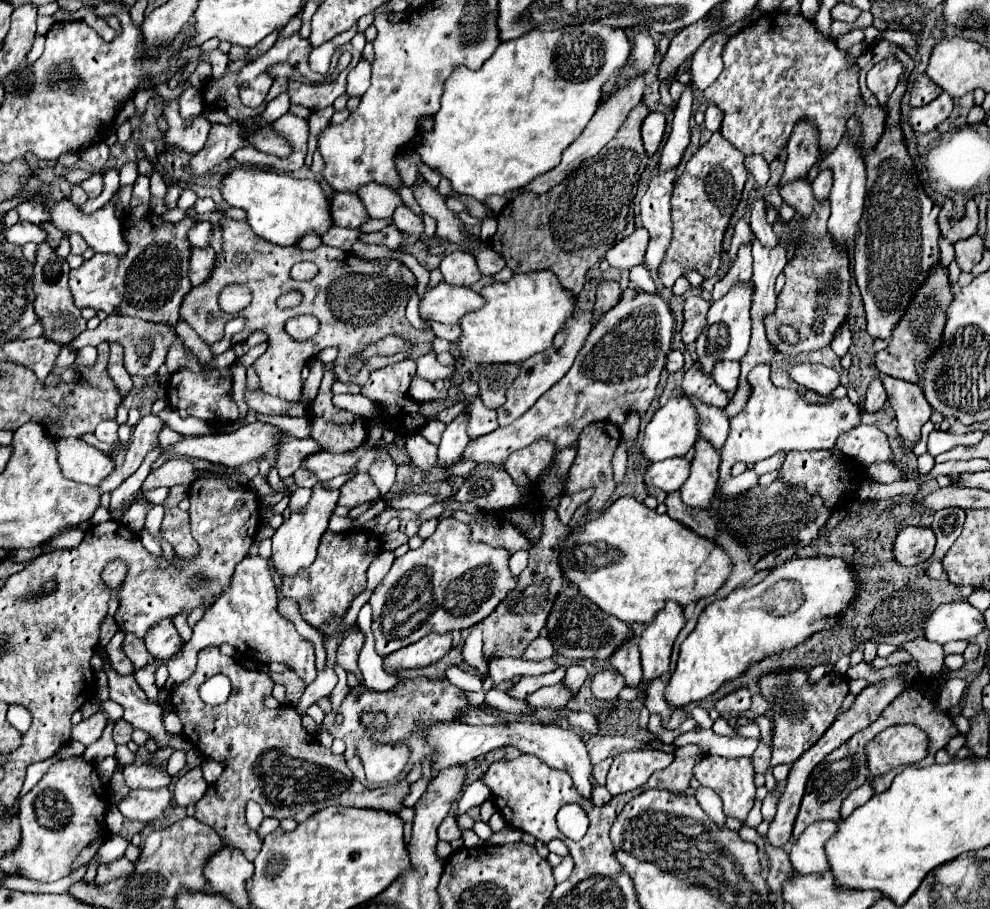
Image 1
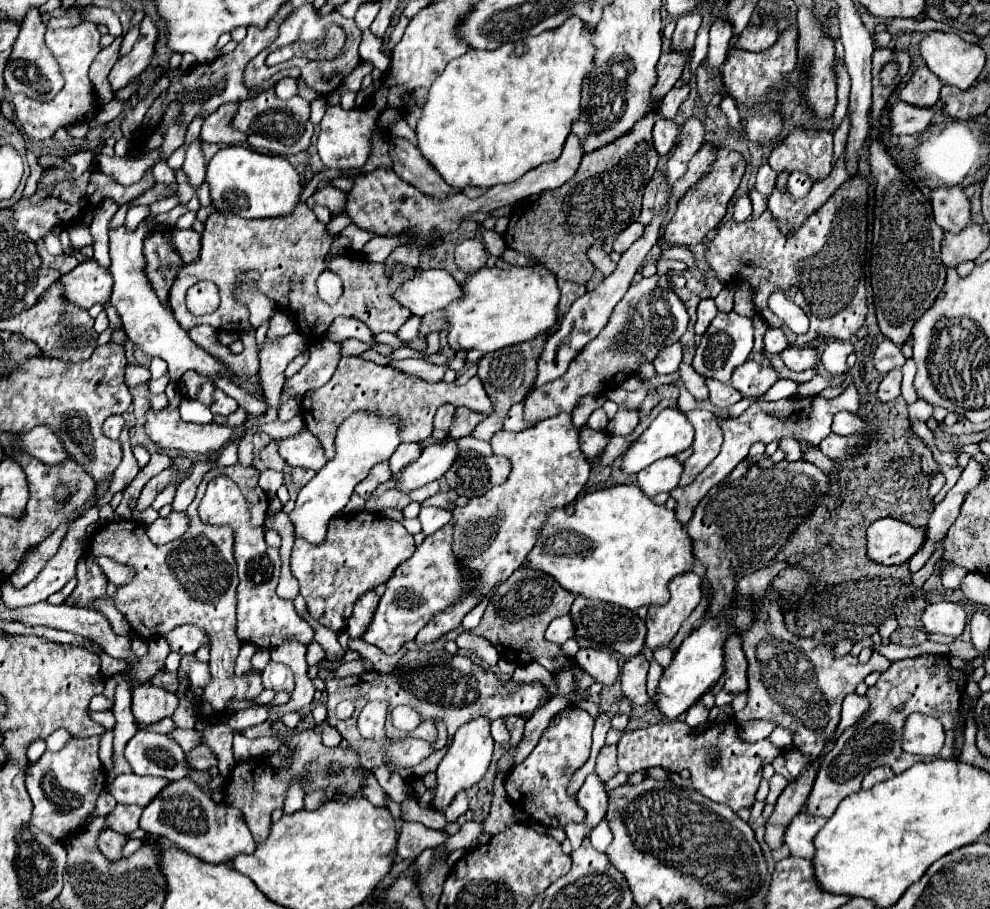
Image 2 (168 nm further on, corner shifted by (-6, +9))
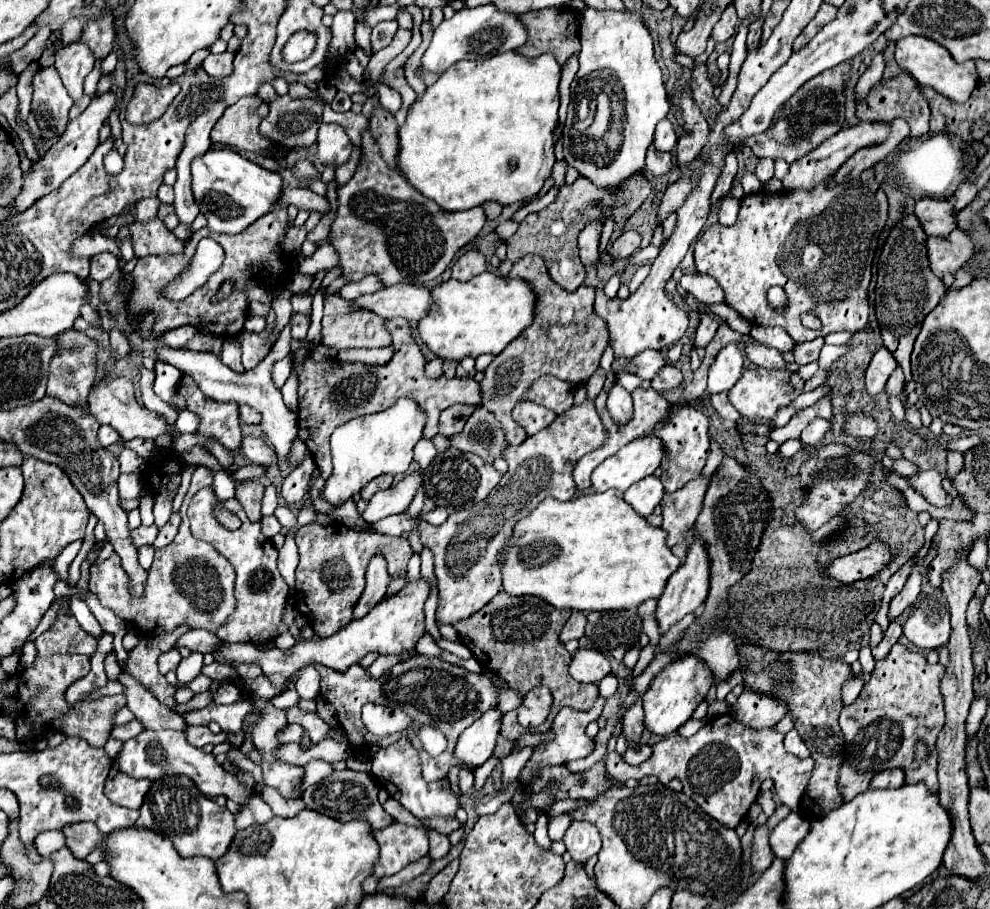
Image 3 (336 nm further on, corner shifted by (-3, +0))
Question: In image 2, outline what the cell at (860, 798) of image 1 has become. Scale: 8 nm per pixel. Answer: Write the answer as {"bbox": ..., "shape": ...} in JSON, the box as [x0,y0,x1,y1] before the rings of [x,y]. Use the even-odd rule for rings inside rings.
{"bbox":[863,767,895,789],"shape":[[[875,767],[875,769],[871,769],[867,775],[865,775],[865,779],[863,779],[863,789],[871,789],[873,785],[877,785],[877,783],[881,783],[881,781],[885,781],[885,779],[891,779],[895,773],[891,771],[891,767]]]}

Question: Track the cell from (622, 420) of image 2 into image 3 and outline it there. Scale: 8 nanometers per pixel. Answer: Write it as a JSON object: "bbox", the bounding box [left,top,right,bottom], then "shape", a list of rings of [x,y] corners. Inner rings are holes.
{"bbox":[608,386,634,426],"shape":[[[614,386],[610,390],[610,394],[608,394],[608,412],[610,412],[614,424],[618,424],[618,426],[624,426],[632,420],[632,412],[634,412],[632,396],[622,386]]]}

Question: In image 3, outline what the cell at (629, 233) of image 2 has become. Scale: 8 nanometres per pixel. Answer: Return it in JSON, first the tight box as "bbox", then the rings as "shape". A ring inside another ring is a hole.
{"bbox":[608,230,640,260],"shape":[[[628,230],[612,242],[608,254],[614,260],[626,260],[630,254],[634,254],[638,250],[638,246],[640,246],[640,236],[634,230]]]}

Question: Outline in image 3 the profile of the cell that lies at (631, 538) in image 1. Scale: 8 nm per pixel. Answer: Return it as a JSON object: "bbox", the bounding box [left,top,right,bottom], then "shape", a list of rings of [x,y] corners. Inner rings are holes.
{"bbox":[502,490,680,610],"shape":[[[616,490],[604,494],[580,494],[576,500],[558,502],[546,498],[514,528],[508,548],[502,552],[502,582],[512,596],[540,596],[556,608],[570,610],[628,610],[638,608],[650,598],[660,598],[670,574],[680,568],[680,558],[666,544],[668,532],[660,526],[650,526],[648,520],[636,514]]]}

